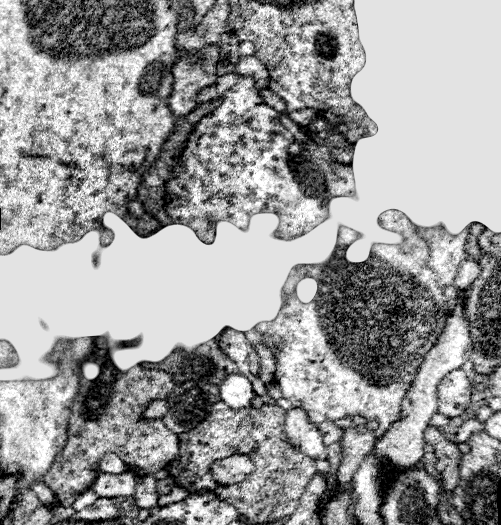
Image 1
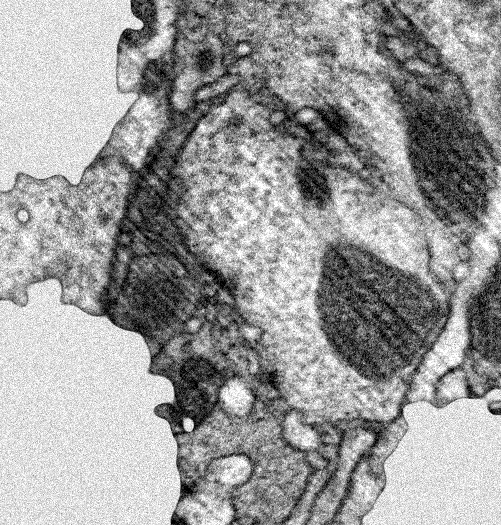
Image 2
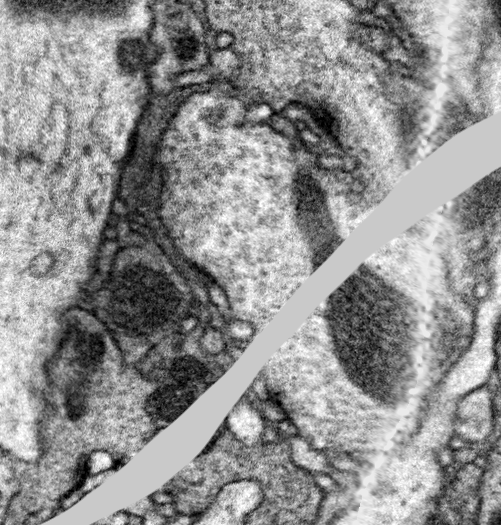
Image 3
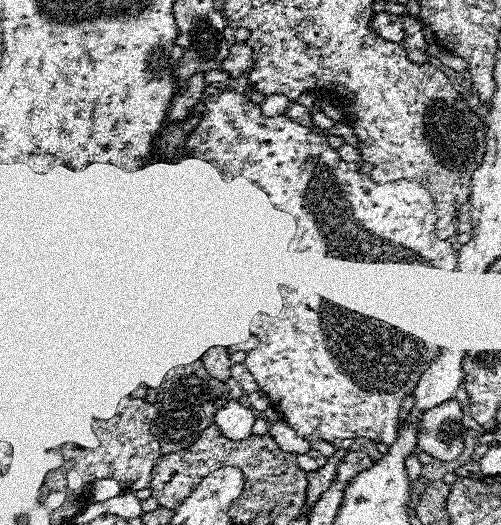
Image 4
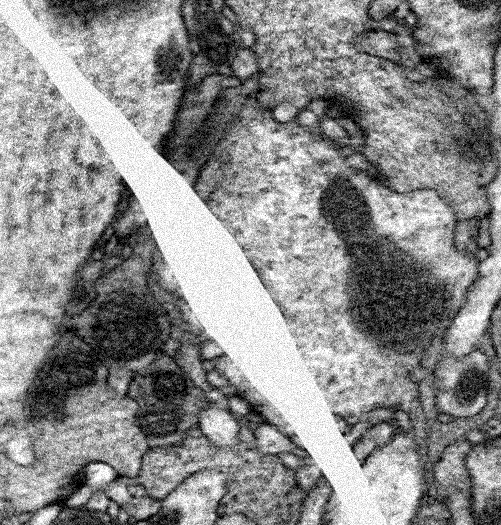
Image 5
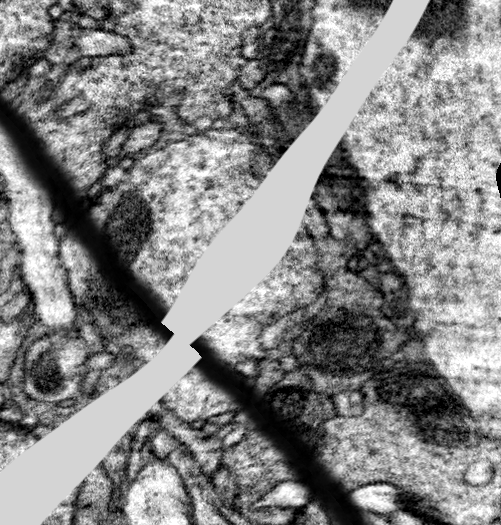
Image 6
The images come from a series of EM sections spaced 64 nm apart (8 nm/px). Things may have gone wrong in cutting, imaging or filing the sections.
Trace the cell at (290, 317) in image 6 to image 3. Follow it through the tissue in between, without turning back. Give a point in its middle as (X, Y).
(218, 297)

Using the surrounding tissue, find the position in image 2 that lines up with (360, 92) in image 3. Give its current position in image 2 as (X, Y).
(374, 99)

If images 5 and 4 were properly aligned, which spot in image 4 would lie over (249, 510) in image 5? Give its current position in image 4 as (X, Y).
(261, 509)

